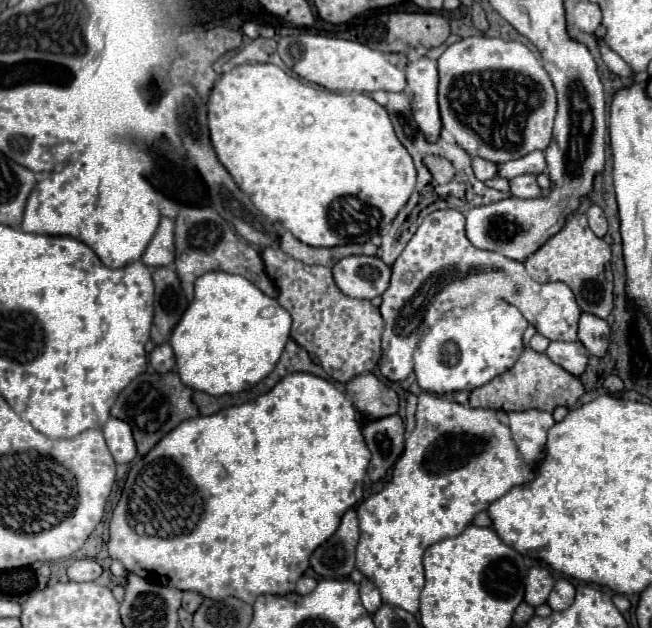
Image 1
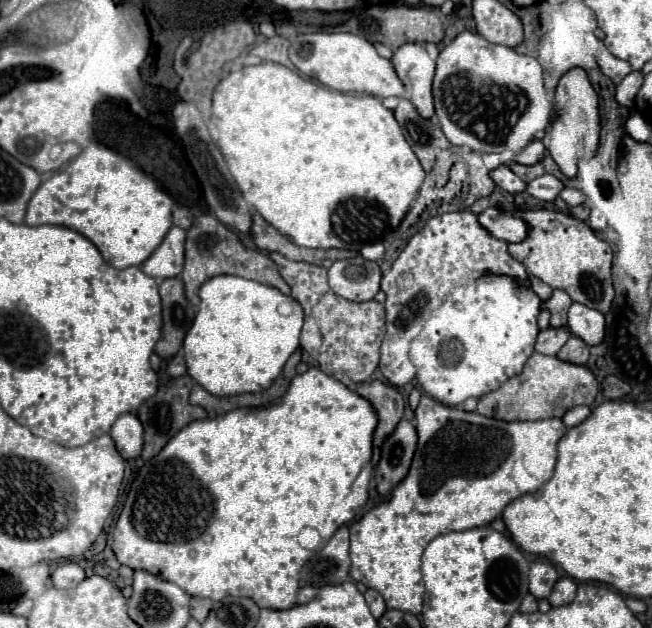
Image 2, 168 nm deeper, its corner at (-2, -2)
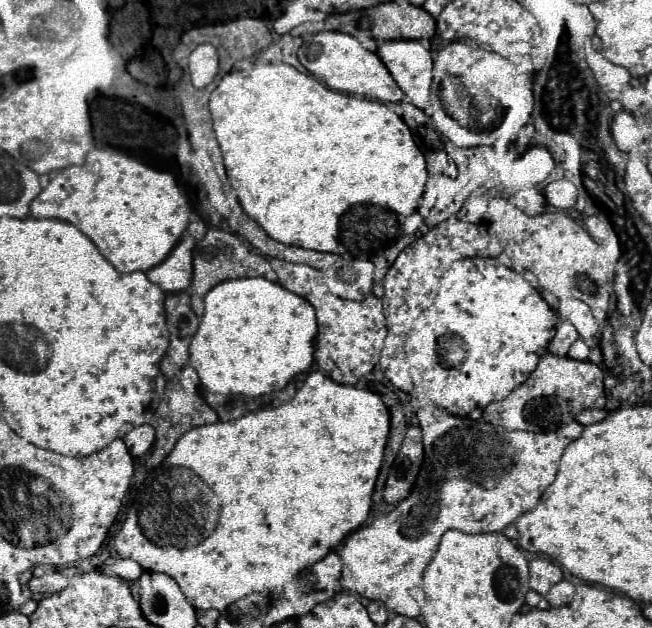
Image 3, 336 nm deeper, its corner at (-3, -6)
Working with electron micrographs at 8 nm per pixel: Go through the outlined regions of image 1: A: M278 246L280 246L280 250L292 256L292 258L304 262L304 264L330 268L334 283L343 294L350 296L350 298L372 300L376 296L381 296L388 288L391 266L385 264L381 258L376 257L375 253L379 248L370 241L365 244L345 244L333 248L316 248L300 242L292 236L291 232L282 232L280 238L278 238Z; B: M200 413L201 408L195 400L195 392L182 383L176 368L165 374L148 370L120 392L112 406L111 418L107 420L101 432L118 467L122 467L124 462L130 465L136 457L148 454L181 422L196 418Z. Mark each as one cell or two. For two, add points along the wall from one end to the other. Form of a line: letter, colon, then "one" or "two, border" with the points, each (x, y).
A: two, border (374, 255), (346, 255), (331, 269)
B: two, border (111, 417), (123, 419), (131, 428), (138, 455)

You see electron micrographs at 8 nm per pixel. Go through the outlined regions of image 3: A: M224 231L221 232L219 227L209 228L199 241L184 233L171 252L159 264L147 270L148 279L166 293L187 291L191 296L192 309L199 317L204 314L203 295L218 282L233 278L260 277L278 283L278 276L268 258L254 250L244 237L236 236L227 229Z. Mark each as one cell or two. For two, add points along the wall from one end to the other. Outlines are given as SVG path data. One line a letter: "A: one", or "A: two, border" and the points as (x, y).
A: two, border (196, 241), (192, 251), (193, 265), (191, 278), (185, 288), (186, 290)

